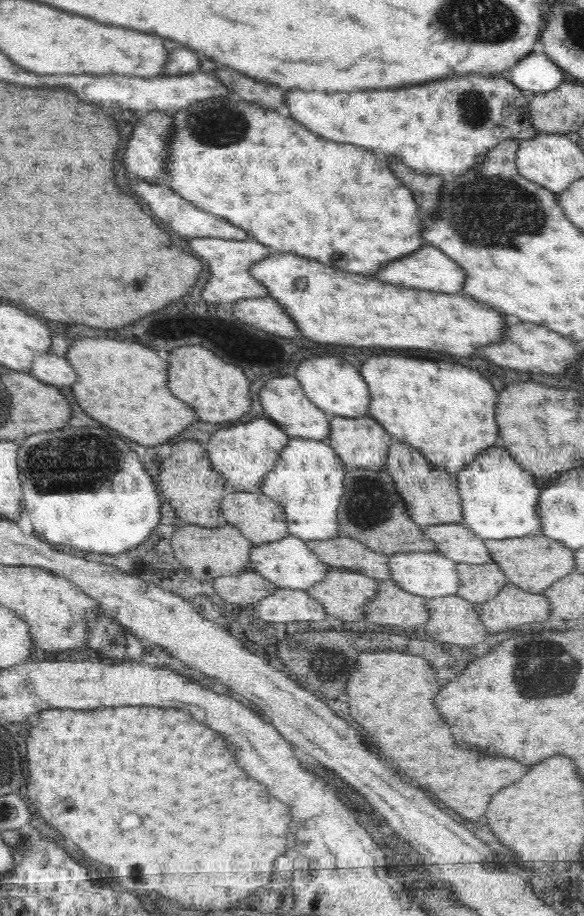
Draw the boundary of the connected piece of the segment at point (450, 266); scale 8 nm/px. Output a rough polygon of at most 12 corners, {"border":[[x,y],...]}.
{"border":[[426,244],[372,277],[400,287],[453,294],[465,272]]}

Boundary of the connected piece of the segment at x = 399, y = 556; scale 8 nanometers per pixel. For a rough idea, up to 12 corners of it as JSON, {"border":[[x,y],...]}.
{"border":[[437,550],[390,555],[392,582],[427,599],[458,592],[457,563]]}

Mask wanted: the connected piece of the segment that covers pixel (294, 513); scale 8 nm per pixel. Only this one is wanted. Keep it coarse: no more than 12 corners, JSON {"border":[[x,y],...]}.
{"border":[[290,439],[261,492],[290,535],[343,534],[346,472],[328,440]]}

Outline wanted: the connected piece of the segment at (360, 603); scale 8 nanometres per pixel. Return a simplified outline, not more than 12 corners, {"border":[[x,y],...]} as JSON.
{"border":[[332,568],[306,592],[342,620],[376,598],[379,579]]}

